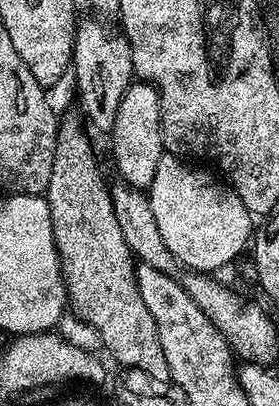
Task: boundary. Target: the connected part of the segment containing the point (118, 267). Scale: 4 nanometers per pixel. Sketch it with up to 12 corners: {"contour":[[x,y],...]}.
{"contour":[[75,114],[44,195],[69,309],[169,383],[108,182]]}

